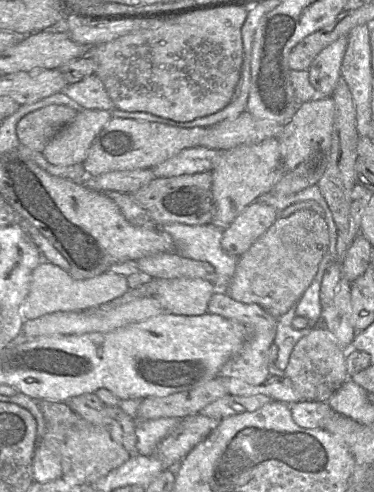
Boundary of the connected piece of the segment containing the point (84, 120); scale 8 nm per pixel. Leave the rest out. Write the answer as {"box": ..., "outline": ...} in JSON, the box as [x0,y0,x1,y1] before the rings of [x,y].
{"box":[42,109,111,166],"outline":[[[83,109],[47,143],[42,154],[53,165],[69,166],[83,163],[92,141],[108,124],[111,113]]]}

